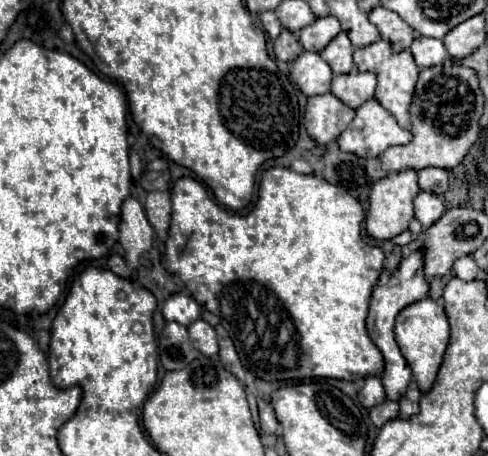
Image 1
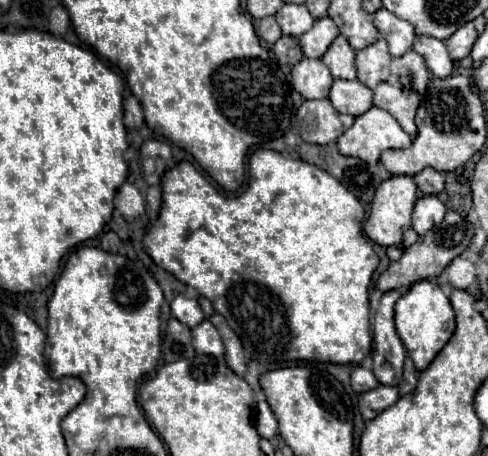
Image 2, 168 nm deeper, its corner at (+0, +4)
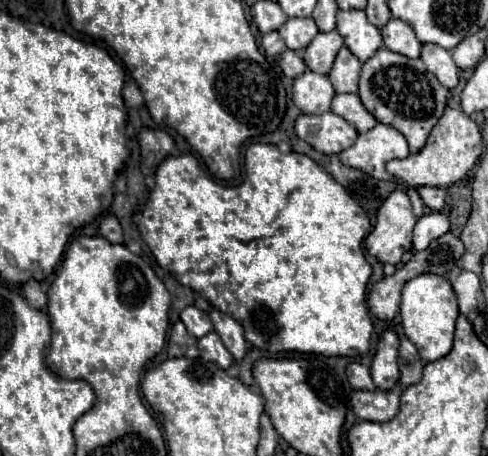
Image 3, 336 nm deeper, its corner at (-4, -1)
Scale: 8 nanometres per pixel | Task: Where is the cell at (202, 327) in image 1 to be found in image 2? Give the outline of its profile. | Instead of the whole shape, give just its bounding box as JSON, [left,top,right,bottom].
[192,322,224,356]

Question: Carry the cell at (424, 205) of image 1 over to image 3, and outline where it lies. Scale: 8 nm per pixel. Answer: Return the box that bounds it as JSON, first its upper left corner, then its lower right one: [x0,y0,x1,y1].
[412,213,450,251]

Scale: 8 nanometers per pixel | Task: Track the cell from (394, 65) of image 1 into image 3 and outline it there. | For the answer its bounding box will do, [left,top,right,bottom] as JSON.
[358,47,450,153]

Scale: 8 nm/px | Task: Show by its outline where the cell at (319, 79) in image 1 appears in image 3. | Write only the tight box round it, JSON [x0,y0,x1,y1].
[292,71,334,113]

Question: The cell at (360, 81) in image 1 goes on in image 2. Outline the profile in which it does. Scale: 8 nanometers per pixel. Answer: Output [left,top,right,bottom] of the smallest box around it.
[328,80,372,116]

